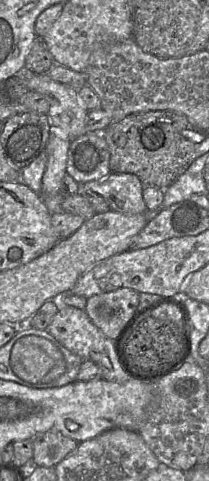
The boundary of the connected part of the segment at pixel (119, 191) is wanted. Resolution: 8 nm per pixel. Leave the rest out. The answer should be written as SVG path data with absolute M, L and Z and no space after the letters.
M111 172L103 179L79 184L79 193L94 192L107 201L111 211L124 214L147 212L143 189L141 180L131 173Z

